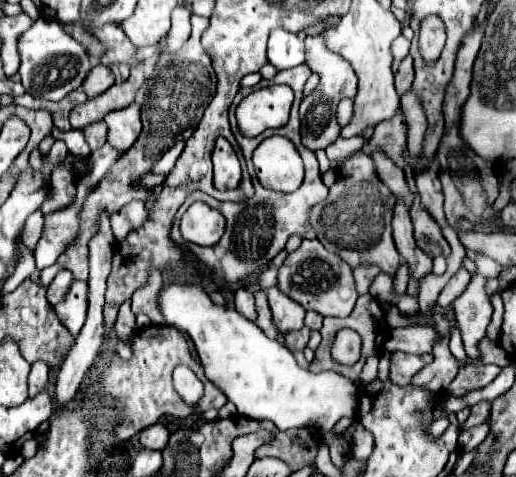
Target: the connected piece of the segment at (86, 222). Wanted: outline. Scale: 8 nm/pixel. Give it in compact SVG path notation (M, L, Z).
M191 16L191 36L187 38L187 42L175 52L169 54L165 50L165 42L161 40L161 54L159 54L159 62L155 64L153 74L149 76L147 82L147 92L145 92L145 100L141 106L141 122L143 122L143 132L141 136L135 140L135 144L131 146L131 150L127 150L125 154L121 154L117 158L117 162L111 166L109 174L99 182L99 186L85 198L77 218L79 218L79 234L77 238L65 248L65 252L57 258L57 262L45 270L41 270L39 280L43 286L49 286L51 280L55 278L55 274L63 268L73 272L73 278L77 280L87 280L89 278L89 250L87 250L87 240L91 238L91 234L95 234L97 230L97 216L103 208L111 212L119 210L121 206L125 206L127 202L131 202L133 198L139 200L147 200L149 192L147 190L135 190L131 184L137 182L143 174L147 174L151 170L151 166L155 162L159 162L159 158L163 156L163 152L167 152L173 142L175 136L183 134L185 128L197 128L197 124L201 122L201 116L205 112L205 104L211 102L211 98L215 96L215 72L211 66L211 58L207 58L207 52L201 46L201 34L207 30L209 26L209 18L201 18L201 16Z

